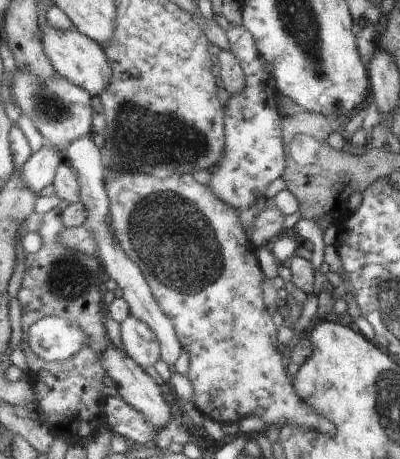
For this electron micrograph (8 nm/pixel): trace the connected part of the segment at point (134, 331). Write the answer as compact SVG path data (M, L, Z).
M129 316L120 324L123 349L141 366L149 367L161 360L161 348L155 331L141 319Z

